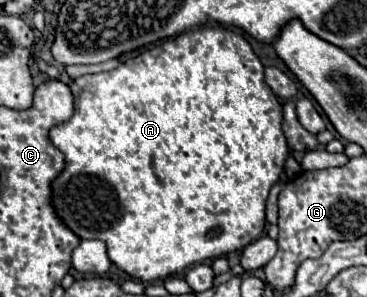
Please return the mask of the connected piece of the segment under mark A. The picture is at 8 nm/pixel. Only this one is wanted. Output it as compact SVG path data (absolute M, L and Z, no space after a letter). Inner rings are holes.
M217 25L217 27L197 27L197 29L189 29L173 39L165 39L161 43L155 43L155 45L149 45L145 47L137 57L131 57L127 59L123 65L119 65L117 69L113 71L103 71L103 73L95 73L95 75L83 75L79 79L75 79L75 85L77 85L77 97L75 97L75 115L65 121L65 123L59 123L55 127L51 127L49 131L49 139L51 143L61 149L61 153L65 155L65 169L51 181L51 205L57 213L57 217L79 237L79 239L101 239L105 245L107 245L107 255L109 259L125 273L129 273L133 279L137 281L157 281L157 279L167 279L171 275L179 275L183 273L185 269L189 269L191 265L197 265L197 263L203 263L205 259L213 259L213 257L221 257L225 253L231 253L231 251L239 251L243 247L247 247L251 241L255 241L263 229L265 229L265 201L267 201L267 195L269 195L269 189L281 179L281 173L283 173L283 165L285 165L285 159L287 159L287 143L285 143L285 135L281 131L281 121L283 121L283 107L281 103L277 101L277 97L273 95L273 91L269 89L269 85L265 83L263 79L263 65L261 61L257 59L257 55L253 53L251 45L241 37L241 35L235 35L231 31L227 31L225 27Z

